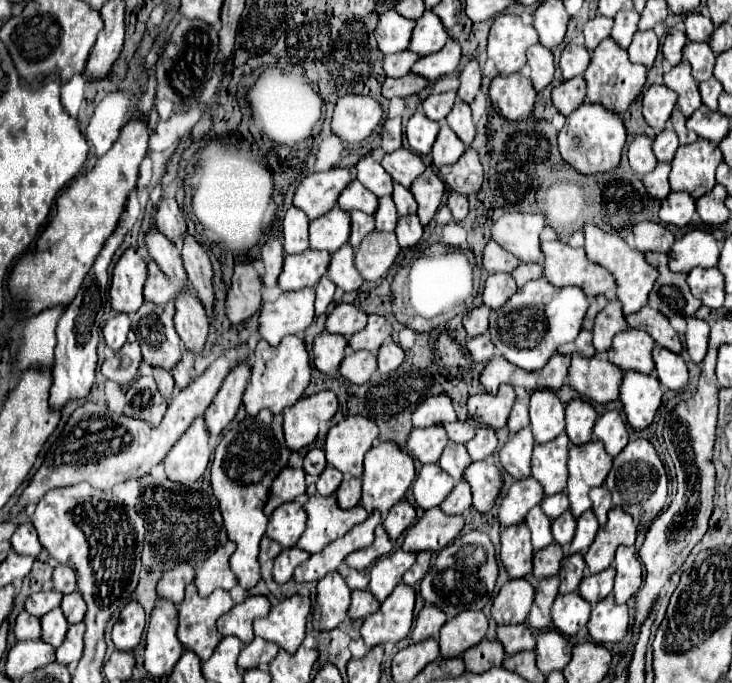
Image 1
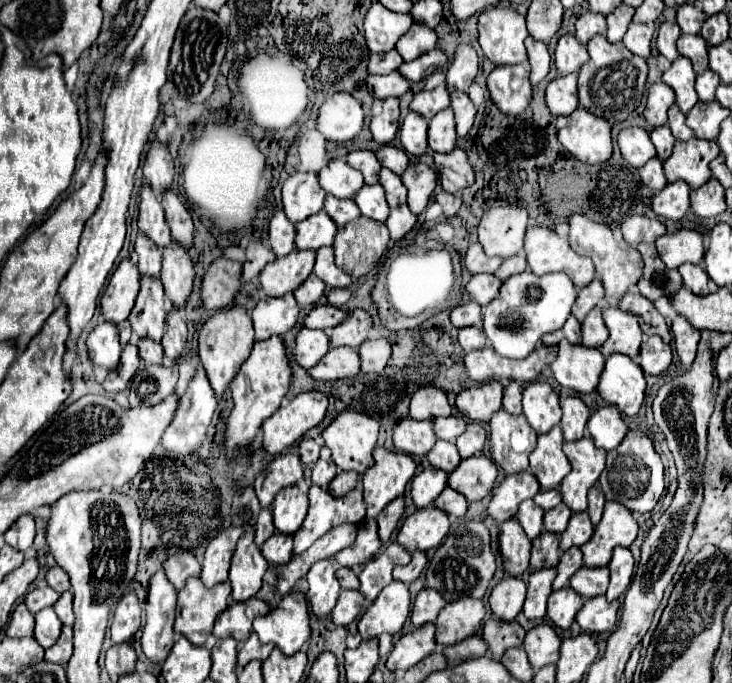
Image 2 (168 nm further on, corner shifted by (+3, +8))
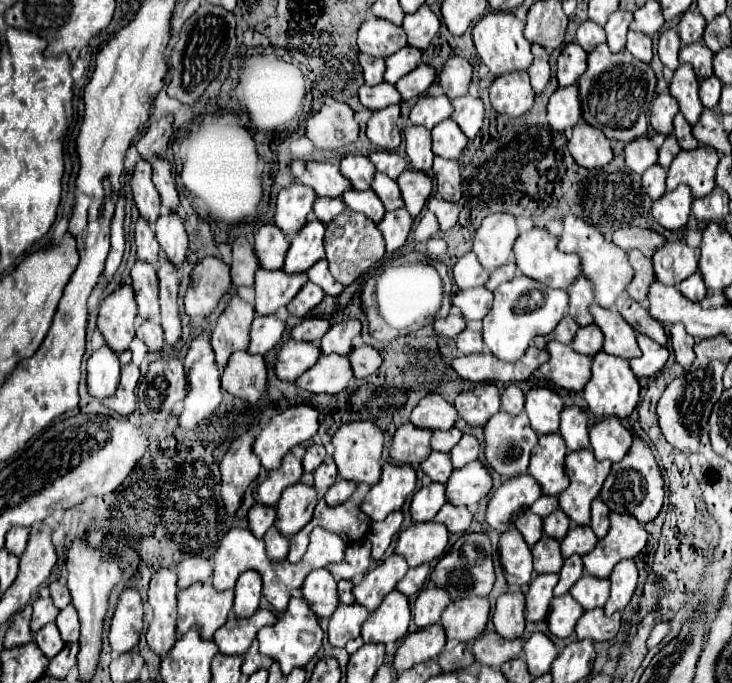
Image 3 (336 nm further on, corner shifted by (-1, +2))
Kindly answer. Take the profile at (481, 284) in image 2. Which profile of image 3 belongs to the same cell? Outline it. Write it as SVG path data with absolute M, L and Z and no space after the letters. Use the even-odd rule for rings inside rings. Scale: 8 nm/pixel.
M480 286L480 288L456 292L452 296L452 306L460 310L460 314L466 322L470 322L470 320L482 320L486 316L486 312L490 310L492 300L494 300L492 292L486 290L484 286Z

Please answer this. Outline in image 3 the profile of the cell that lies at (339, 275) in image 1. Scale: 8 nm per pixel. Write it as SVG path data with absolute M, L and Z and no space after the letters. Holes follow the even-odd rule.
M326 260L316 262L316 264L306 272L306 276L308 276L310 282L318 284L318 286L324 290L324 294L328 294L328 296L338 296L338 294L344 290L344 286L338 284L338 282L330 276L330 270L328 270Z

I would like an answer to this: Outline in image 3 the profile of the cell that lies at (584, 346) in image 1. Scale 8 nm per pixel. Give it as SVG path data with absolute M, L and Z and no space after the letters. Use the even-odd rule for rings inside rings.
M564 316L564 320L560 320L560 324L554 328L554 332L550 332L546 338L548 340L558 340L562 344L570 344L570 340L576 334L576 330L578 330L576 320L570 318L570 316Z

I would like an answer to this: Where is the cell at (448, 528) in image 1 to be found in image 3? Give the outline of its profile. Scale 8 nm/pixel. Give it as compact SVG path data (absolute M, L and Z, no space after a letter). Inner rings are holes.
M422 522L400 532L396 542L396 554L404 556L410 568L416 568L420 564L440 558L444 554L446 544L448 544L446 526L438 522Z

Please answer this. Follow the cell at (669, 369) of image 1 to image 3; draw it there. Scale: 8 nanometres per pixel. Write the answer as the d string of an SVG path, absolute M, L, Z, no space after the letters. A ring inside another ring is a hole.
M638 336L638 346L642 350L640 358L630 360L630 368L638 378L650 378L662 370L668 360L668 350L660 344L654 344L648 336Z

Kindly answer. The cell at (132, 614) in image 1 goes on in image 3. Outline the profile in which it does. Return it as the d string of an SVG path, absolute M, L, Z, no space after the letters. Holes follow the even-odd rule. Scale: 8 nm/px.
M124 588L118 596L114 616L110 620L108 642L114 654L122 654L138 646L144 627L143 602L136 588Z

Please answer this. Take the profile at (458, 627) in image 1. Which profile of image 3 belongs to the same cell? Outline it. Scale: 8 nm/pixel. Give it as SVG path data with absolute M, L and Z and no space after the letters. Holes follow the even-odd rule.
M470 596L450 602L446 612L442 614L446 638L460 642L474 642L484 632L488 616L490 616L488 598Z

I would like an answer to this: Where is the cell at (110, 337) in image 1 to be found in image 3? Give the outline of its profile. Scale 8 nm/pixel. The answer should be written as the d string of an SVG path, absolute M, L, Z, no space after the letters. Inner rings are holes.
M102 348L98 352L94 352L88 360L88 394L104 400L116 394L120 382L120 362L118 356L114 352L110 352L110 348Z

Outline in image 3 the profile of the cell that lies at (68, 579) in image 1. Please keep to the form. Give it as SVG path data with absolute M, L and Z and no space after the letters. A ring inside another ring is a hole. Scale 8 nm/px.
M54 580L52 584L50 584L50 598L54 600L54 606L56 608L66 608L68 604L70 604L70 600L72 600L72 596L70 596L70 590L66 588L66 584L64 582L58 582L58 580Z

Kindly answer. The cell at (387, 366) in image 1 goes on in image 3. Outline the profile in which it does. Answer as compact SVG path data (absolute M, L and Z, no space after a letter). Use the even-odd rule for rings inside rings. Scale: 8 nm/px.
M368 344L354 346L354 348L350 350L348 358L350 358L350 364L352 364L354 378L366 378L366 376L370 376L370 374L376 372L378 366L382 364L380 352L374 350L374 348L368 346Z

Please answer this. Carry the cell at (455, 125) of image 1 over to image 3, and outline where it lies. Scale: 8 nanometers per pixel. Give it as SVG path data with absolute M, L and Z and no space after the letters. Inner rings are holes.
M470 94L454 98L452 100L454 112L452 112L452 120L460 126L460 130L468 136L474 138L480 128L482 128L482 118L484 118L484 104L480 98L472 98Z

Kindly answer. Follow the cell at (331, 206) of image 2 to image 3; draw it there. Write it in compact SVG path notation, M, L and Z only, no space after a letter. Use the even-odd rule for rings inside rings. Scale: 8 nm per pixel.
M318 198L316 202L314 202L314 216L320 220L320 222L324 222L324 224L328 224L338 212L342 212L346 208L346 204L342 204L342 200L340 198Z

